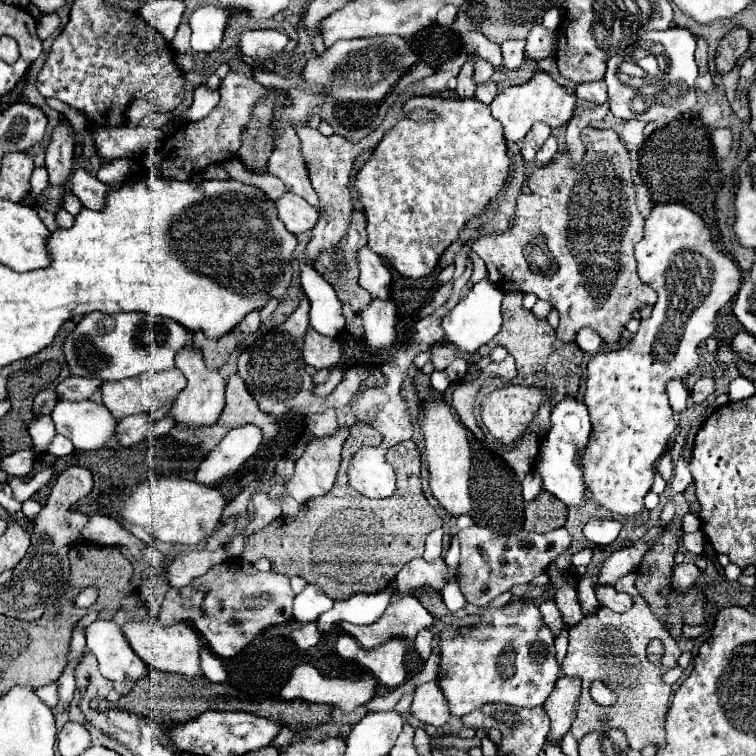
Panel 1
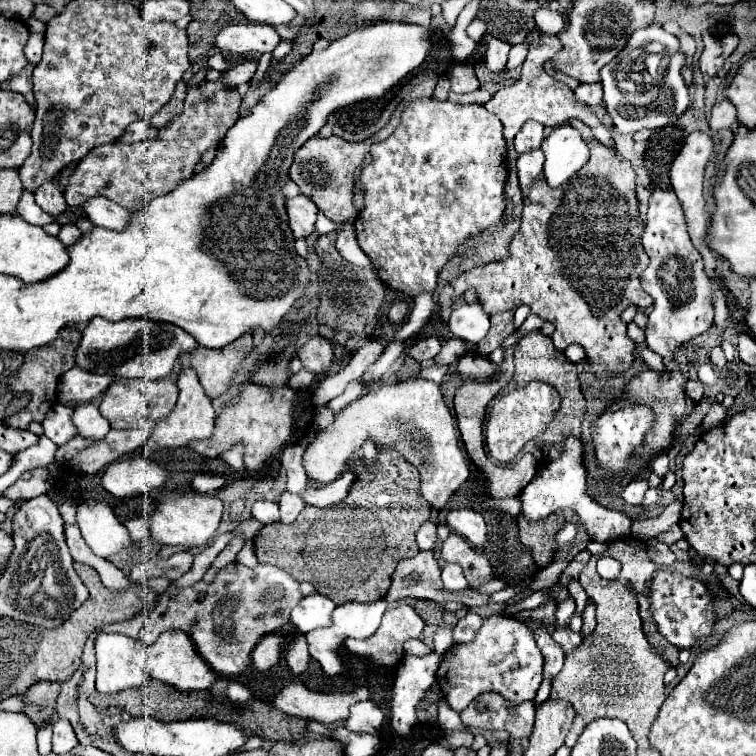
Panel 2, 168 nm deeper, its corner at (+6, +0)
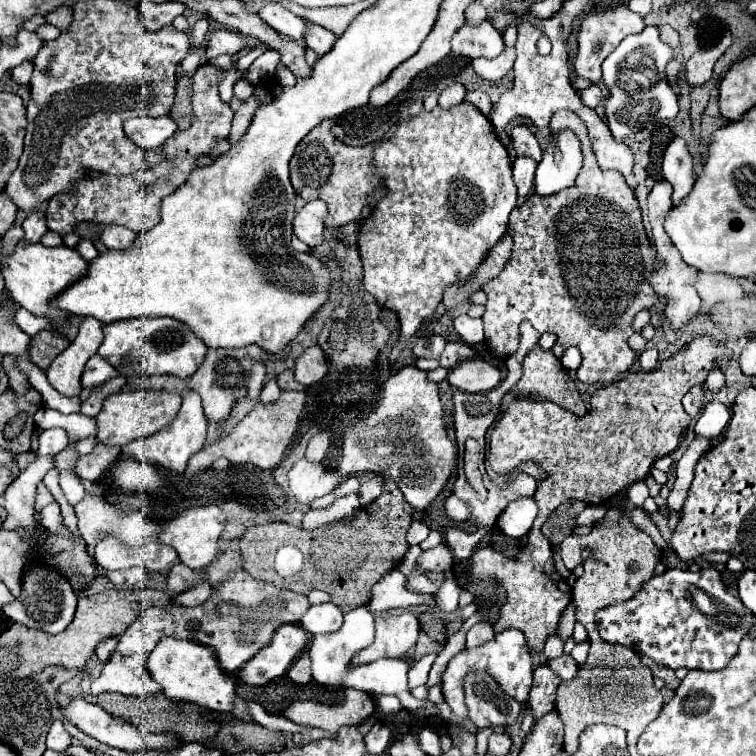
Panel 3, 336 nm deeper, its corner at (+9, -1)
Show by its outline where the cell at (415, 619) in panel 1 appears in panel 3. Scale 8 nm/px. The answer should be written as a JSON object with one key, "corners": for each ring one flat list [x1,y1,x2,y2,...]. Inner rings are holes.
{"corners":[[413,613,377,617,375,629,375,641,355,653,351,659,353,665,371,663,379,657,401,657,403,653,411,651,419,635,419,621]]}

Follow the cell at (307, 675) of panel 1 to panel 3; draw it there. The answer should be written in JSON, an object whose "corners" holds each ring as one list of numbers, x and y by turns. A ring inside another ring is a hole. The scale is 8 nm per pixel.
{"corners":[[359,689,345,691,345,703,325,705,315,701,293,701,283,715,293,723,321,727,329,733,337,733,343,725,355,725,361,719,371,717,375,711,373,697]]}

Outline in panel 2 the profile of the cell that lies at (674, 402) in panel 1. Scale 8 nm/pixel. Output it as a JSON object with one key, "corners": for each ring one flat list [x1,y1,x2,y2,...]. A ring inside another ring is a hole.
{"corners":[[642,348,642,360,652,368,652,370,656,370,656,372,664,372,666,368,664,368,664,364,662,364,662,358,656,354,656,352,652,352,650,348]]}

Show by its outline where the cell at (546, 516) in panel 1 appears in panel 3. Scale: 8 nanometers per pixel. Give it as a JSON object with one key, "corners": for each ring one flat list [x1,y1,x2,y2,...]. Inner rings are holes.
{"corners":[[567,501,563,503,557,511,551,513,549,521,543,525,543,535,551,541,551,549,553,549,553,561,555,561,555,569,559,571,561,577,569,577,569,569,563,565,561,561,561,551,559,545,565,537,571,535,573,527,575,527,575,517,585,509,587,505,583,501]]}

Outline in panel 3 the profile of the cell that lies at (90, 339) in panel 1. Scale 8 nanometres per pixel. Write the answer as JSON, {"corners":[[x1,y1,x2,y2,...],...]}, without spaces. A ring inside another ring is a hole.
{"corners":[[167,317,159,319,125,319,103,325,103,343,97,355,111,363,123,377,149,377,171,373,187,379,203,363,207,347,187,325]]}

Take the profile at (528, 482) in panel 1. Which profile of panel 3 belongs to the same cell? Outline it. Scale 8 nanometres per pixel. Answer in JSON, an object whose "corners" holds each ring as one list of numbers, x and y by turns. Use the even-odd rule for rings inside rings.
{"corners":[[451,495,447,501,445,501,445,511,451,519,455,521,465,521,469,515,471,515,471,509,467,507,467,503,459,501,459,497]]}

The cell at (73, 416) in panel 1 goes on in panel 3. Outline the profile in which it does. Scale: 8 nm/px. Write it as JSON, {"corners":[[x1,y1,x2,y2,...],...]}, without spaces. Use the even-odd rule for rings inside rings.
{"corners":[[47,429,39,435,37,455,57,455,69,445,67,433,63,429]]}

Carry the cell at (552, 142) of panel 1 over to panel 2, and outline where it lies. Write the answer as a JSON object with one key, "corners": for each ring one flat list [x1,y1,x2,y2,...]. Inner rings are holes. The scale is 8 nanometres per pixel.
{"corners":[[540,148,526,152,526,154,520,154,516,168,518,168,520,188,532,186,534,180,538,180,542,176,542,152,540,152]]}

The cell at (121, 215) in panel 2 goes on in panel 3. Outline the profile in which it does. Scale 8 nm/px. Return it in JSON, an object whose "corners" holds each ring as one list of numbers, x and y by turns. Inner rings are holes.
{"corners":[[103,223,101,225,101,241,109,249,127,249,135,243,135,233,123,225,111,225]]}

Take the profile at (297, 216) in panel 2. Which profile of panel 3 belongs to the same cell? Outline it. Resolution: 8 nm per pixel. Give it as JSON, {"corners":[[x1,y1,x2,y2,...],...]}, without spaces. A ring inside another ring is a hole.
{"corners":[[319,199,307,201,293,217,293,233,309,247,323,243,323,217,327,215,327,205]]}

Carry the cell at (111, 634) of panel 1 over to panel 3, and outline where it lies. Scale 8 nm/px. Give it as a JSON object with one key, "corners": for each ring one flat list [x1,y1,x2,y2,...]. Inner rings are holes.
{"corners":[[113,653,109,661,103,665,101,675,91,683,91,695,113,691,121,695,147,695,159,693,161,687,153,681,145,653,133,653,123,657,121,653]]}

